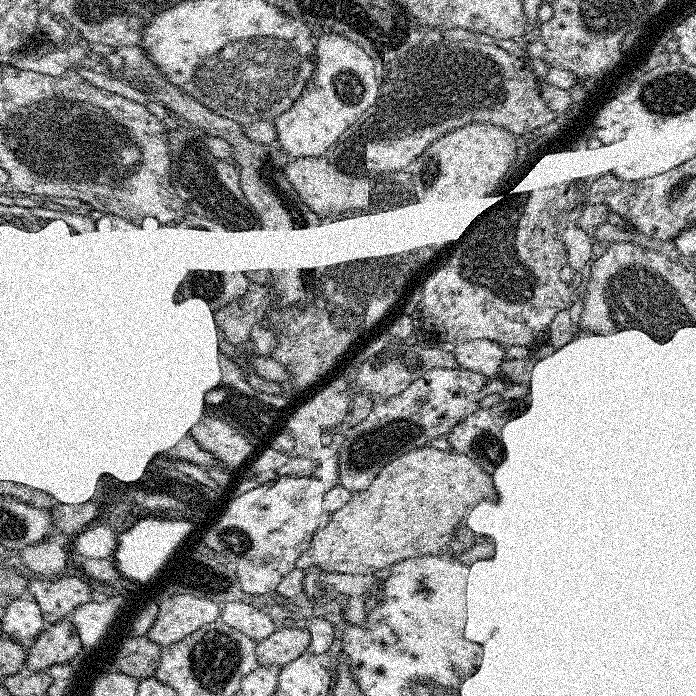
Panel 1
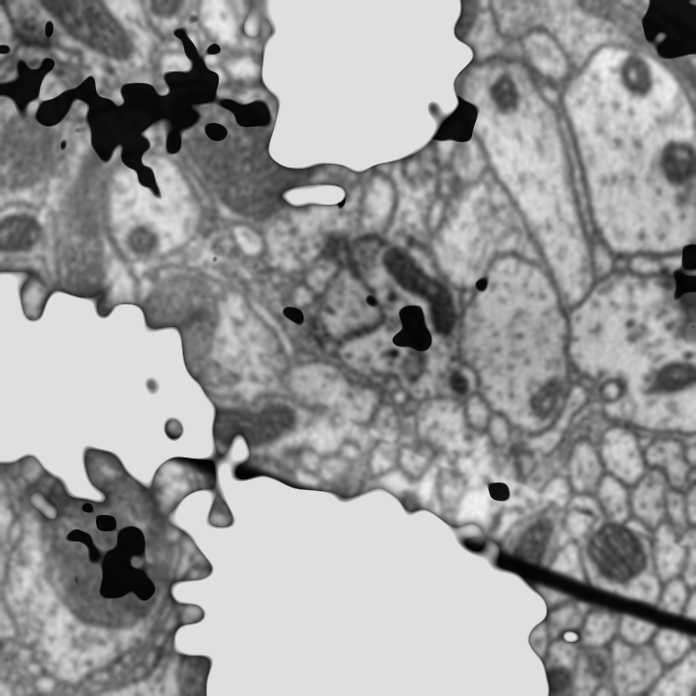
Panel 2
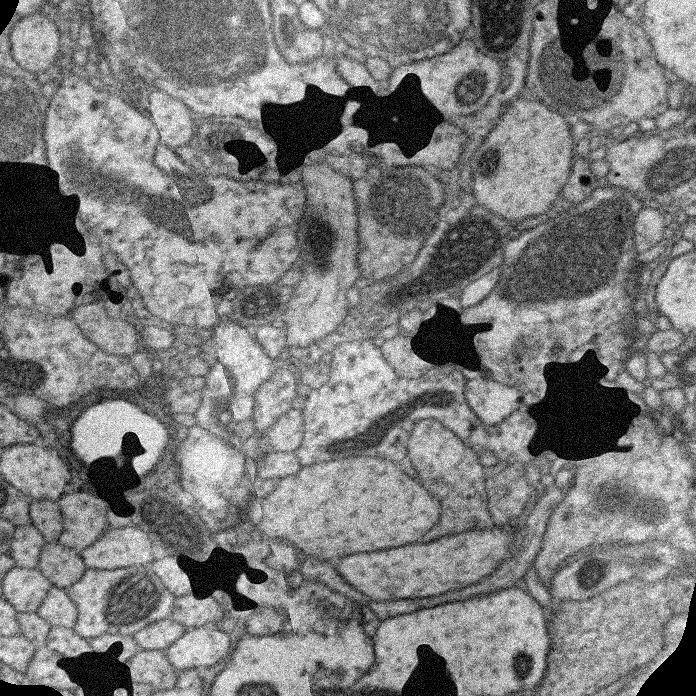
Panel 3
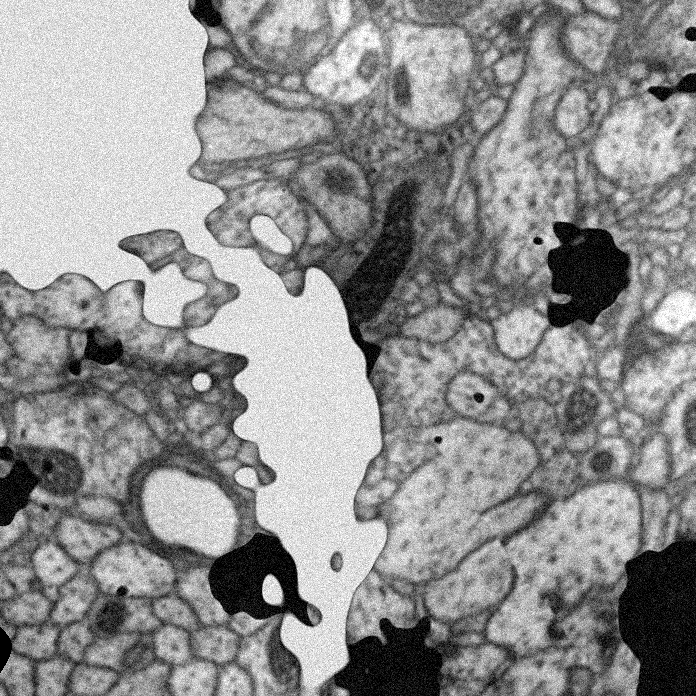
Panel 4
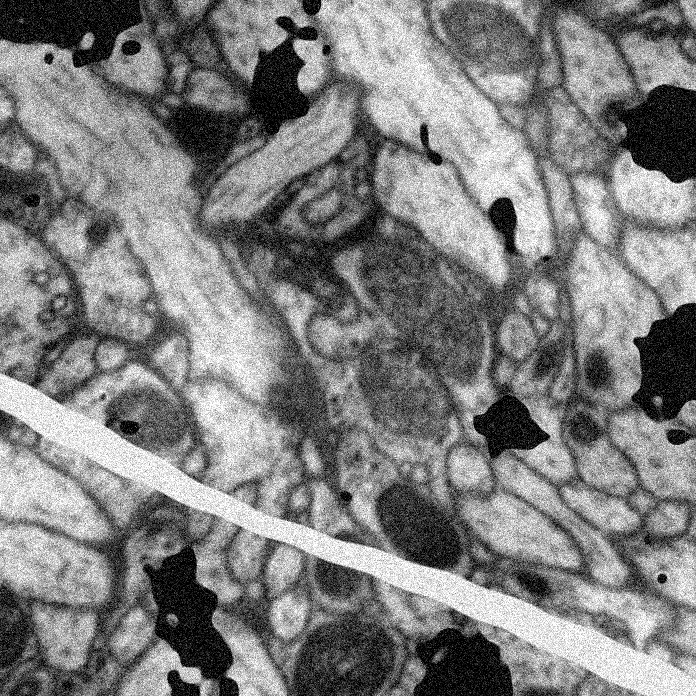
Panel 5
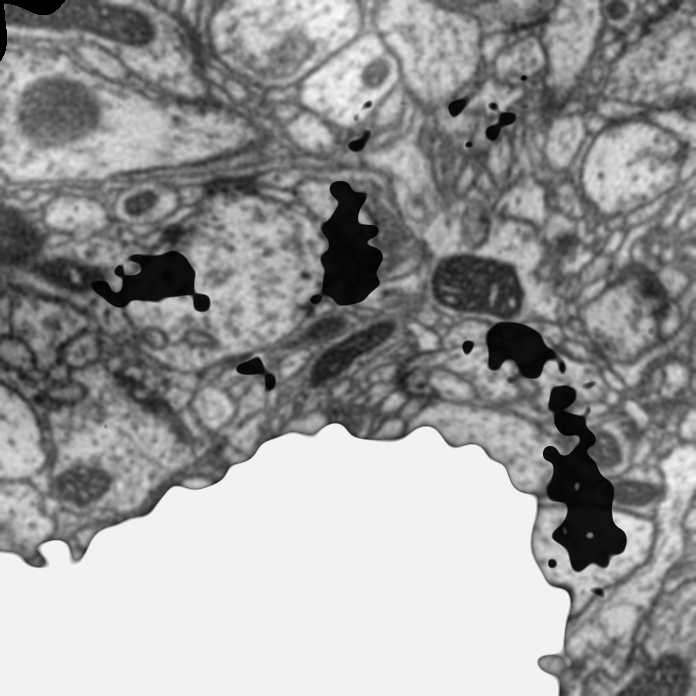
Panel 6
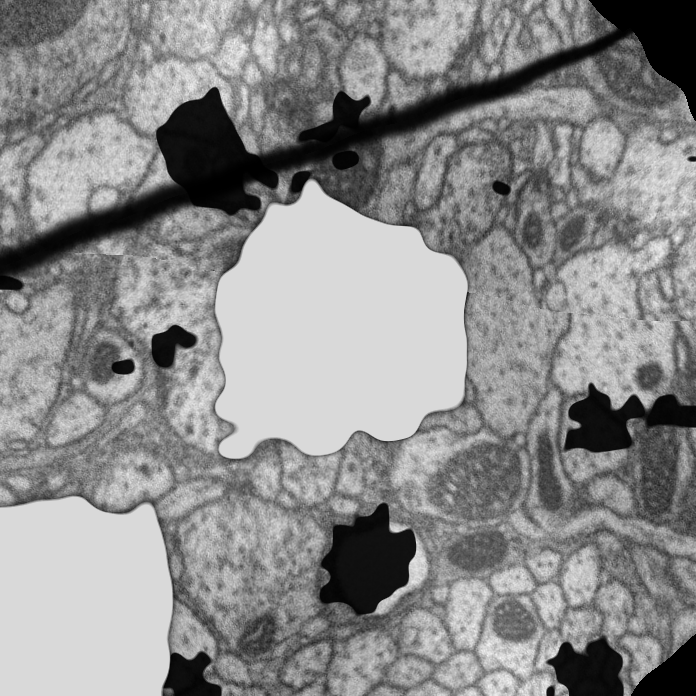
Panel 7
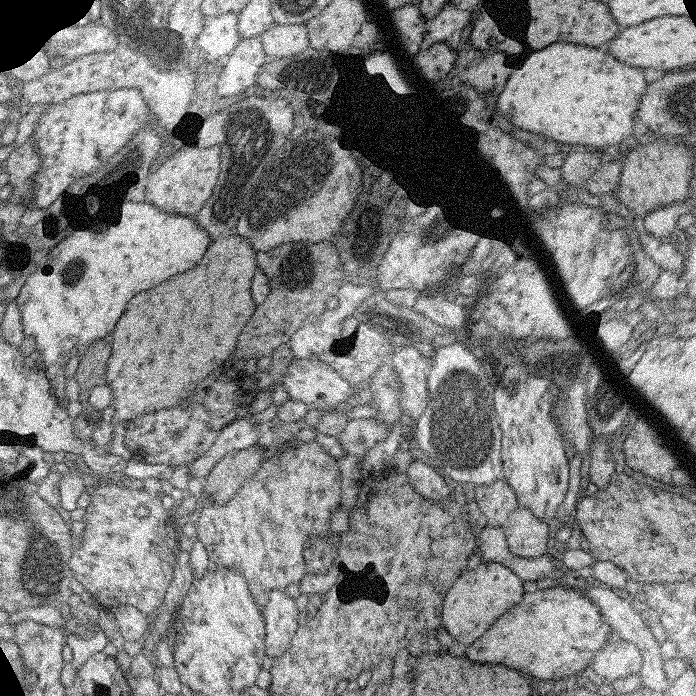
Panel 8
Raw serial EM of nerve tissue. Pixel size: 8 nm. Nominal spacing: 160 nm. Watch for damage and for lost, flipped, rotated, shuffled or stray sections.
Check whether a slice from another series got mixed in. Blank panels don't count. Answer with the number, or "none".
5

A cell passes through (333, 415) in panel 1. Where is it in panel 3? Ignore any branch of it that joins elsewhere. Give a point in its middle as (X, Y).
(328, 238)

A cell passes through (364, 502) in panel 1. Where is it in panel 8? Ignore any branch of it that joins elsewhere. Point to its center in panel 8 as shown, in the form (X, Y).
(168, 340)

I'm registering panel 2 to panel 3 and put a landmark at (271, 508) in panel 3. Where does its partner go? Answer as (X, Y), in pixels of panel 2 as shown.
(511, 400)

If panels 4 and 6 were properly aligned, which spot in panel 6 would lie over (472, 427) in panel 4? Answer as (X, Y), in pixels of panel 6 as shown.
(469, 424)

